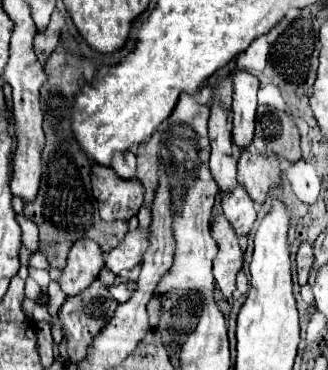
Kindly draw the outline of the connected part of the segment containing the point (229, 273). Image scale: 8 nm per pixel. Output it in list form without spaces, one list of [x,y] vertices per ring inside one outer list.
[[[221,214],[211,224],[211,236],[217,242],[217,256],[213,262],[213,276],[217,280],[217,288],[225,298],[231,298],[235,292],[235,276],[243,266],[243,252],[239,248],[239,240],[233,234],[227,218]]]

